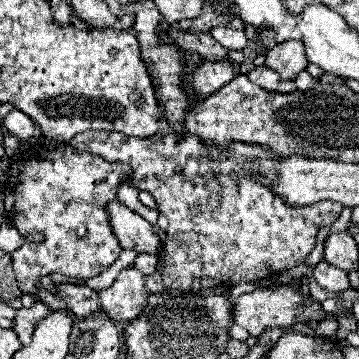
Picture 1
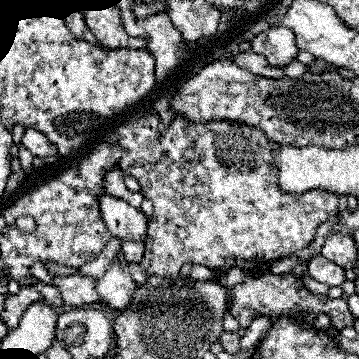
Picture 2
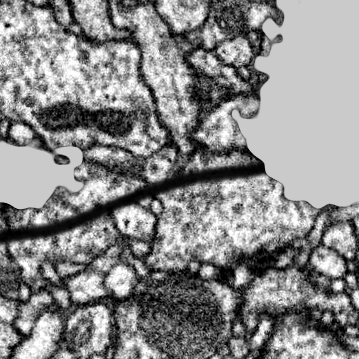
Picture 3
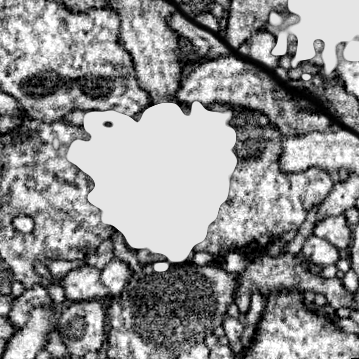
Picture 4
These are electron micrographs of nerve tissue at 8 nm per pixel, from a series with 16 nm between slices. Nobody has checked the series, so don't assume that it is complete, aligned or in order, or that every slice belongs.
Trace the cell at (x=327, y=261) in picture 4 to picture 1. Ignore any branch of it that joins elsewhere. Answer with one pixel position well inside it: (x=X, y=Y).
(x=333, y=279)

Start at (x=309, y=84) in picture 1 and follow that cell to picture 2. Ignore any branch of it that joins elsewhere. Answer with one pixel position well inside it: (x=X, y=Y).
(x=296, y=69)

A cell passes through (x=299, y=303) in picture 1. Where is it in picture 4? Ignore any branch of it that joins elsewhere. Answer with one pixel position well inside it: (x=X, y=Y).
(x=269, y=275)

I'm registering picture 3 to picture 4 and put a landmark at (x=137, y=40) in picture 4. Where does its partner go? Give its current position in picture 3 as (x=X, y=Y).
(x=157, y=76)

